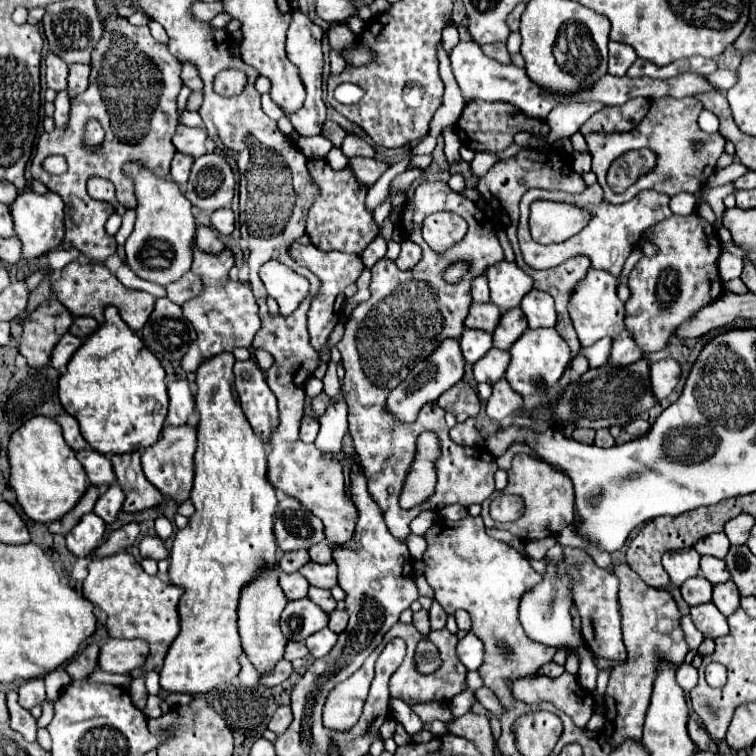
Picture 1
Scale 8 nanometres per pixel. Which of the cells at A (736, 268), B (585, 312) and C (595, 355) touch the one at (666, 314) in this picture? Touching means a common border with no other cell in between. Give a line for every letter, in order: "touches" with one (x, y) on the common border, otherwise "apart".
A: touches (718, 268)
B: touches (631, 331)
C: apart

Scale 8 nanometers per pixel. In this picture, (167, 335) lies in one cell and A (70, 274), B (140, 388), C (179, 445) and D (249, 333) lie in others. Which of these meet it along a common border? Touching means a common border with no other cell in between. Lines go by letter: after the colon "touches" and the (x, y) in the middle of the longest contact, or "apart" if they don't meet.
A: touches (150, 315)
B: touches (149, 349)
C: apart
D: touches (192, 327)

